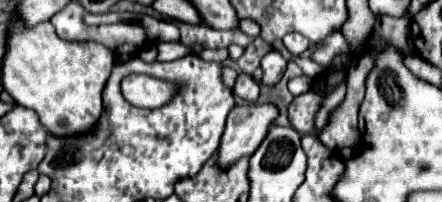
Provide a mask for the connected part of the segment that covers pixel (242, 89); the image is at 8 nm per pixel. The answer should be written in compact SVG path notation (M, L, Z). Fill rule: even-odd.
M239 74L237 78L237 84L235 84L235 96L239 96L241 100L247 100L247 102L255 102L259 98L259 84L249 76L249 74Z

